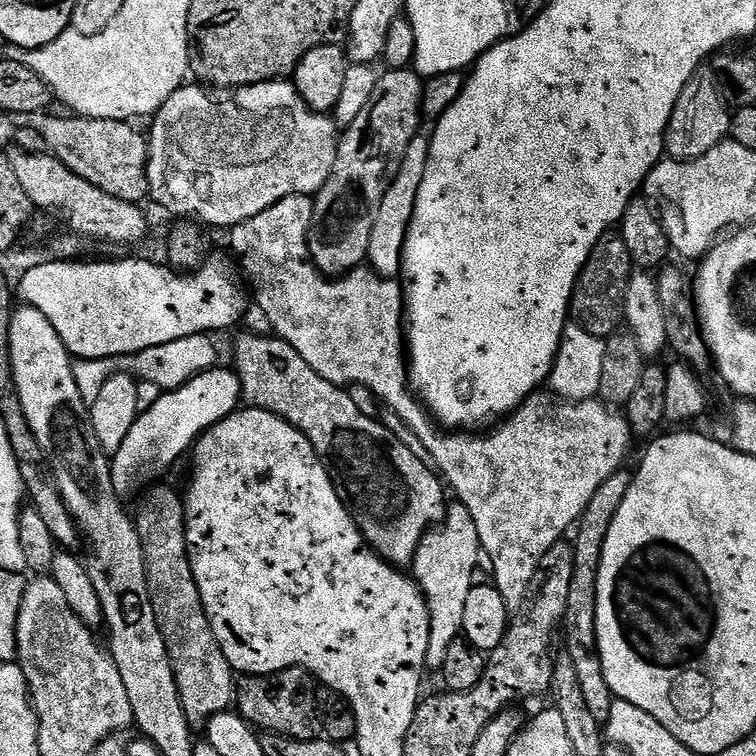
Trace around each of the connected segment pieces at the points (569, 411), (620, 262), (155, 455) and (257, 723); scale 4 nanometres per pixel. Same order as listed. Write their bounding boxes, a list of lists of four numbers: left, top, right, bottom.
[[231,196,634,610],[570,234,633,338],[111,366,242,498],[234,668,322,740]]

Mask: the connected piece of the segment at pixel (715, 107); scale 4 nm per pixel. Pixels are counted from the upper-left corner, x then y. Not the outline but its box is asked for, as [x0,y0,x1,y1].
[664,66,732,161]

